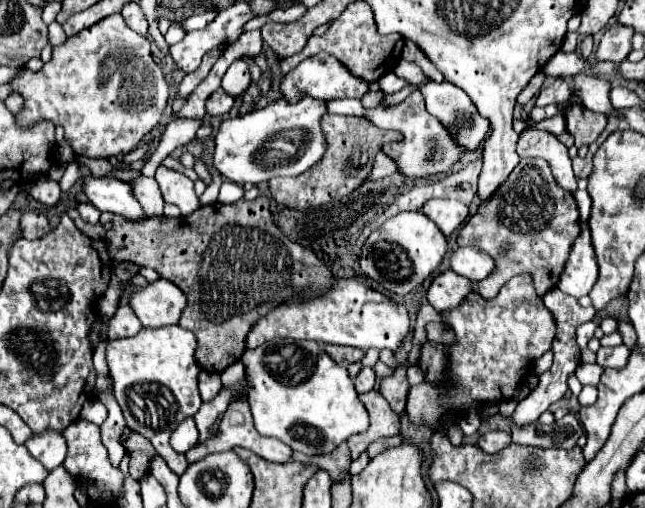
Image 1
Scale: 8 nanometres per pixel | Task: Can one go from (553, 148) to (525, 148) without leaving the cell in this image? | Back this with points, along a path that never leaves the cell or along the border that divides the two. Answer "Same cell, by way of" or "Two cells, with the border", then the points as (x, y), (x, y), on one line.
Same cell, by way of (539, 151)

